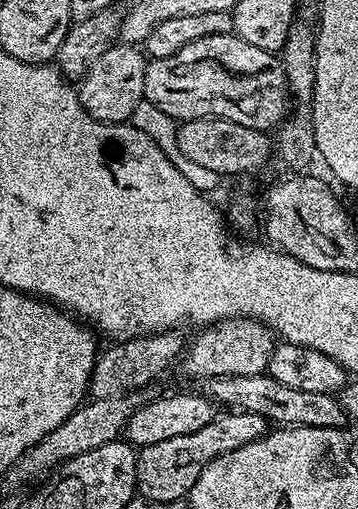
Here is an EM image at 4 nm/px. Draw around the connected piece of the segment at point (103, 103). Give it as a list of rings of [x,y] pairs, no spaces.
[[[116,42],[108,51],[101,53],[97,65],[78,84],[79,100],[83,110],[102,123],[126,123],[137,107],[144,100],[143,75],[147,71],[149,59],[138,46]]]

